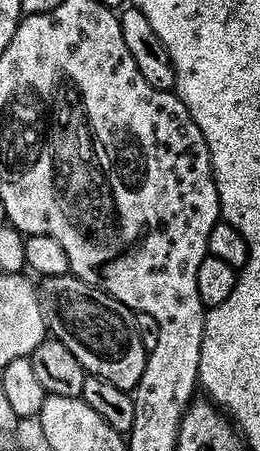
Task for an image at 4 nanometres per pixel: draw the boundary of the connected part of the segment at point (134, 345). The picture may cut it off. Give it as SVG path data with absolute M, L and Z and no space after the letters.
M75 275L46 276L36 285L37 297L43 310L45 327L52 339L63 342L90 376L98 376L115 386L132 390L139 382L145 369L146 351L143 342L139 342L139 330L135 330L135 313L127 305L108 296L103 290L92 288Z

